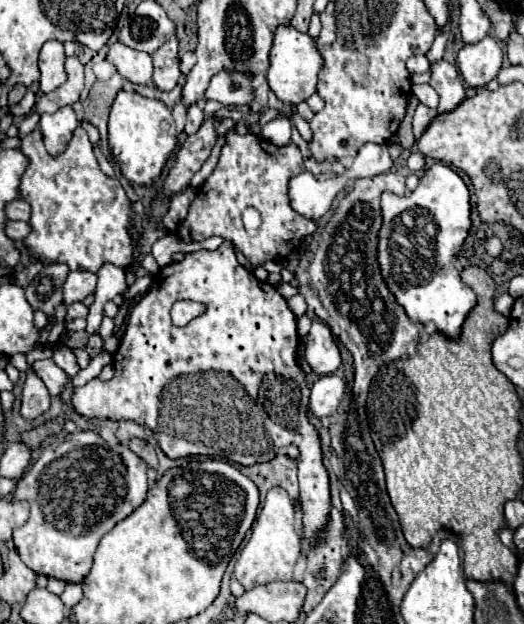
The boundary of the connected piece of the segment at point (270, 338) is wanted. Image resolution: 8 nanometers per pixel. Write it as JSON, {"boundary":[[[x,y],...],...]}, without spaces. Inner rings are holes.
{"boundary":[[[224,241],[224,243],[222,243],[222,245],[220,245],[220,247],[218,247],[218,249],[216,249],[216,251],[206,251],[206,249],[200,249],[200,251],[194,251],[194,253],[188,253],[188,255],[186,255],[186,257],[184,257],[184,259],[182,259],[182,261],[180,261],[180,263],[172,263],[172,265],[166,265],[166,267],[162,267],[162,269],[160,269],[160,271],[158,271],[158,273],[156,273],[156,275],[154,275],[154,277],[152,277],[152,285],[150,285],[150,289],[148,289],[148,293],[146,293],[146,295],[144,295],[144,297],[142,297],[142,301],[140,301],[140,303],[138,303],[138,305],[136,305],[136,307],[134,307],[134,311],[132,311],[132,313],[130,313],[130,317],[128,317],[128,323],[126,323],[126,331],[124,331],[124,337],[122,337],[122,341],[120,341],[120,347],[118,347],[118,349],[116,349],[116,353],[114,353],[114,357],[112,357],[112,361],[114,361],[114,377],[112,377],[112,379],[110,379],[110,381],[100,381],[100,379],[98,379],[98,377],[96,377],[96,379],[92,379],[92,381],[88,381],[88,383],[86,383],[86,385],[84,385],[84,387],[74,387],[74,393],[72,393],[72,405],[74,405],[74,409],[76,409],[76,411],[78,411],[78,413],[80,413],[80,415],[84,415],[84,417],[104,417],[104,419],[110,419],[110,421],[134,421],[134,423],[138,423],[138,425],[142,425],[142,427],[148,427],[148,429],[150,429],[150,431],[152,431],[152,433],[154,433],[154,437],[156,437],[156,441],[158,441],[158,445],[160,445],[160,449],[162,449],[162,451],[164,451],[164,453],[166,453],[166,455],[168,455],[168,457],[170,457],[170,459],[180,459],[180,457],[190,457],[190,455],[218,455],[218,457],[226,457],[226,459],[228,459],[228,461],[232,461],[232,463],[238,463],[238,465],[246,465],[246,467],[250,467],[250,465],[258,465],[258,463],[264,463],[264,461],[270,461],[270,459],[272,459],[272,457],[274,457],[274,455],[276,455],[276,451],[278,451],[278,449],[280,449],[280,447],[286,447],[286,445],[298,445],[298,447],[300,447],[300,475],[298,475],[298,481],[300,481],[300,497],[302,497],[302,537],[304,537],[304,551],[308,551],[308,549],[310,549],[310,547],[312,547],[312,545],[316,545],[316,539],[314,539],[314,537],[316,537],[316,533],[318,533],[318,531],[320,531],[320,529],[322,529],[322,527],[326,527],[326,521],[328,521],[328,513],[330,513],[330,485],[328,485],[328,473],[326,473],[326,469],[324,469],[324,465],[322,465],[322,451],[320,451],[320,439],[318,439],[318,433],[316,433],[316,429],[314,429],[314,425],[310,425],[310,421],[308,421],[308,401],[306,401],[306,399],[304,399],[304,393],[310,393],[310,387],[308,387],[308,383],[306,383],[306,375],[304,375],[304,371],[302,371],[302,369],[300,369],[300,365],[298,365],[298,361],[296,361],[296,347],[298,347],[298,333],[296,333],[296,315],[294,315],[294,313],[292,313],[292,311],[290,311],[290,307],[288,307],[288,305],[286,305],[286,301],[284,301],[284,297],[282,297],[282,295],[280,295],[280,293],[278,293],[278,291],[276,291],[276,287],[274,287],[274,285],[270,285],[270,283],[266,283],[266,281],[260,281],[260,279],[256,279],[256,277],[254,277],[254,273],[252,273],[252,271],[248,271],[248,269],[246,269],[246,267],[242,267],[242,265],[240,265],[240,263],[238,263],[238,261],[236,261],[236,255],[234,255],[234,251],[232,251],[232,249],[230,249],[230,247],[232,247],[232,243],[230,243],[230,241]],[[180,299],[190,299],[190,301],[196,301],[196,303],[202,303],[202,305],[204,305],[204,307],[206,307],[206,311],[204,311],[204,313],[202,313],[202,315],[198,315],[198,317],[194,317],[194,319],[192,319],[192,321],[190,321],[190,323],[188,323],[188,325],[186,325],[186,327],[174,327],[174,323],[172,323],[172,319],[170,319],[170,309],[172,309],[172,305],[174,305],[174,303],[176,303],[176,301],[180,301]],[[206,371],[216,371],[216,373],[228,373],[228,375],[230,375],[230,377],[232,377],[232,379],[234,379],[234,381],[236,381],[236,383],[238,383],[238,385],[216,385],[216,383],[212,383],[212,381],[210,381],[210,379],[178,379],[178,377],[184,377],[184,375],[192,375],[192,373],[206,373]],[[266,373],[274,373],[274,375],[278,375],[278,377],[280,377],[280,379],[284,379],[284,393],[280,393],[280,395],[284,395],[284,397],[282,397],[282,399],[284,399],[284,401],[282,401],[282,405],[280,405],[280,401],[268,401],[268,399],[266,399],[266,401],[258,401],[258,399],[260,399],[260,385],[262,385],[262,379],[264,379],[264,375],[266,375]]]}

